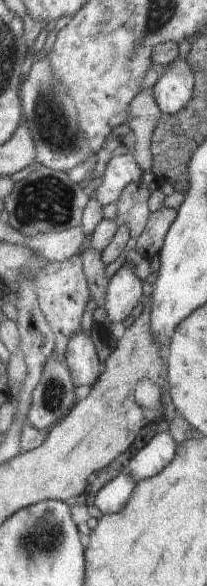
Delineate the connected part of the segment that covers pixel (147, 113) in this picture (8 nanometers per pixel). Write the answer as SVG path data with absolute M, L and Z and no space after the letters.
M152 87L148 90L141 90L132 99L125 124L134 133L134 140L127 142L131 144L133 151L131 155L136 159L136 164L142 172L148 172L152 167L151 136L160 116L161 110L154 100Z

